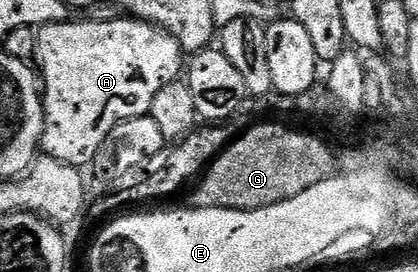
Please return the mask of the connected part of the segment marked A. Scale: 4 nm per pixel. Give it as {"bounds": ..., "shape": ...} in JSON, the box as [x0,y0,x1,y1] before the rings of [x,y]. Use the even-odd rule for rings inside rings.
{"bounds":[35,16,181,167],"shape":[[[131,16],[119,17],[113,22],[69,20],[39,27],[35,61],[40,62],[38,70],[42,75],[44,100],[44,135],[40,148],[47,157],[62,160],[62,164],[87,167],[94,160],[98,148],[102,148],[102,140],[110,136],[117,124],[145,117],[161,88],[181,77],[180,45],[165,30]]]}

